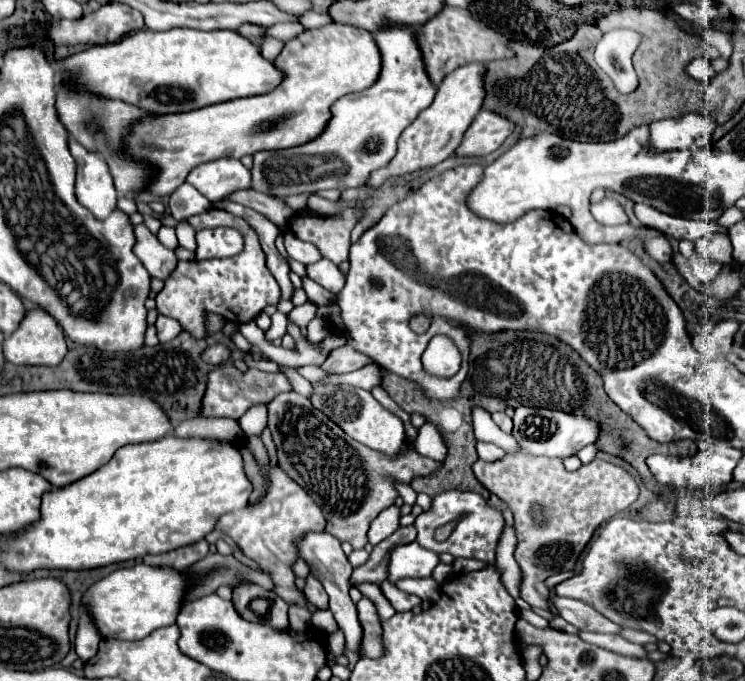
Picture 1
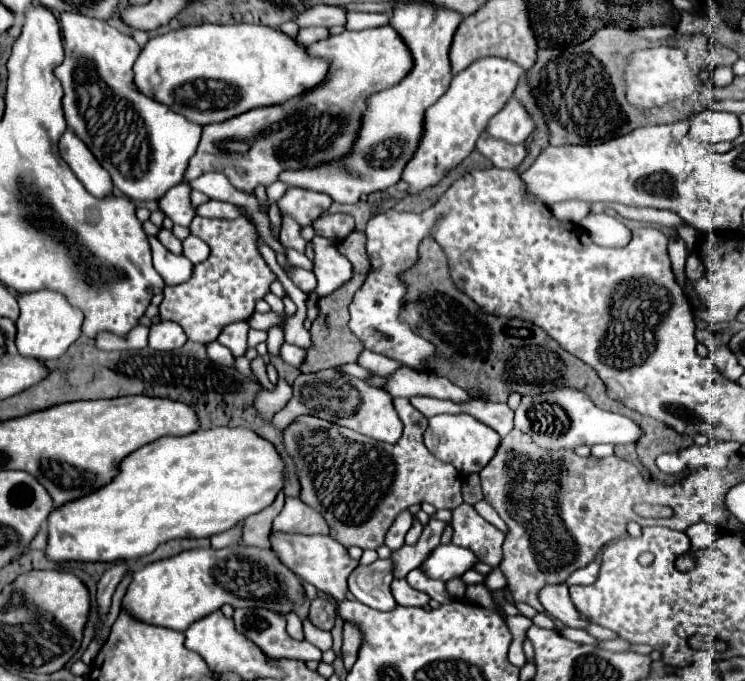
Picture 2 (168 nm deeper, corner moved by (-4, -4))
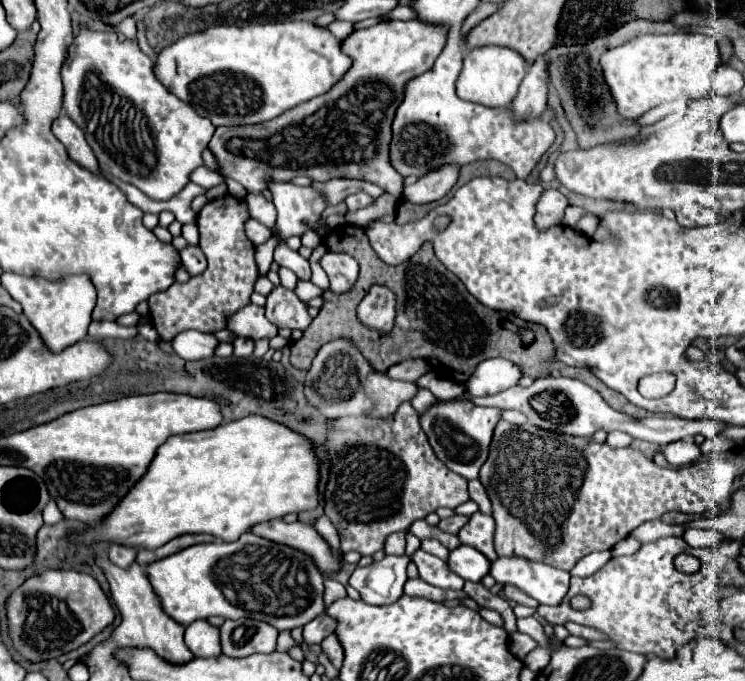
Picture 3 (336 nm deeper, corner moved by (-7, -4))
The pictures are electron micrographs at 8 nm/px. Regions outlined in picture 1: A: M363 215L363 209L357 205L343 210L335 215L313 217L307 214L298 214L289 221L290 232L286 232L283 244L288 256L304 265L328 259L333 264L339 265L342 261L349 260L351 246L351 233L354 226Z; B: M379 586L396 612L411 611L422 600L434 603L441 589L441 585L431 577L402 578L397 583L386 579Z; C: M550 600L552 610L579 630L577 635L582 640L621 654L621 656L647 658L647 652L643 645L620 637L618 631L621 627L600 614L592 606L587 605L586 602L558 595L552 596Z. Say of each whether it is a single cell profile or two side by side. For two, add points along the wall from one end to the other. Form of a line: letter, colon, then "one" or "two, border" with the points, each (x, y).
A: two, border (290, 232), (299, 239), (309, 241), (322, 258)
B: two, border (395, 583), (403, 591), (417, 595), (421, 600)
C: two, border (579, 631), (586, 630), (617, 634)

